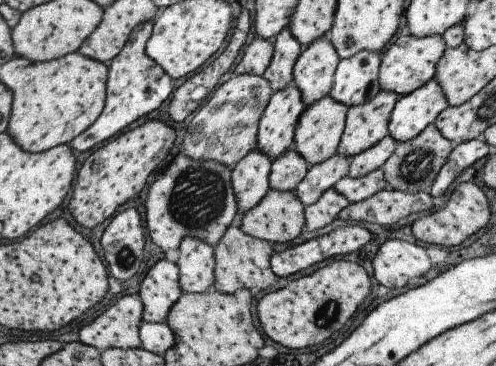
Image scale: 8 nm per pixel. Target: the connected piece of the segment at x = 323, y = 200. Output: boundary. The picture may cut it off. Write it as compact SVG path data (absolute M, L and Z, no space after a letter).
M329 188L314 204L306 206L304 211L305 229L317 231L317 229L329 225L349 204L350 201L345 196L335 189Z

